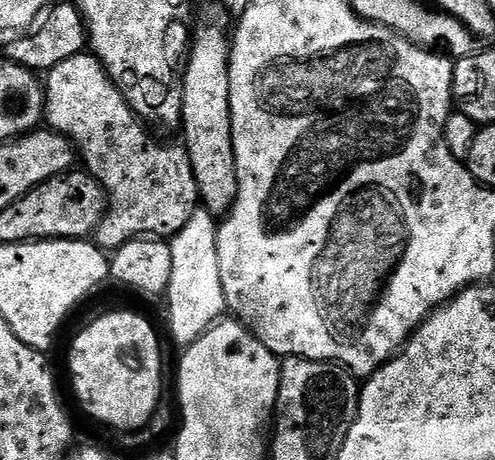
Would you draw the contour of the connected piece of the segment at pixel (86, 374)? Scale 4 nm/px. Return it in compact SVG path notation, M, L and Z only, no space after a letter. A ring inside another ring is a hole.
M108 312L86 325L72 344L68 368L81 406L100 424L131 434L145 428L161 407L160 340L151 322L136 312Z

